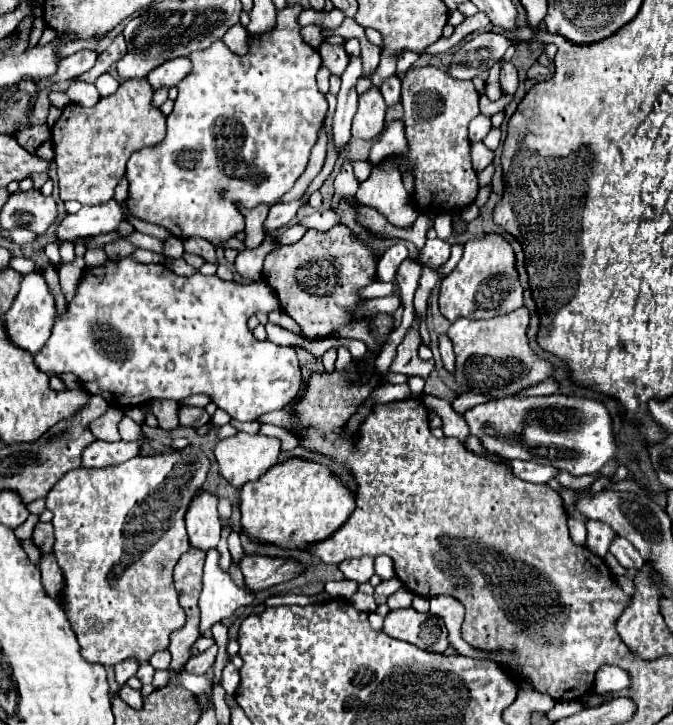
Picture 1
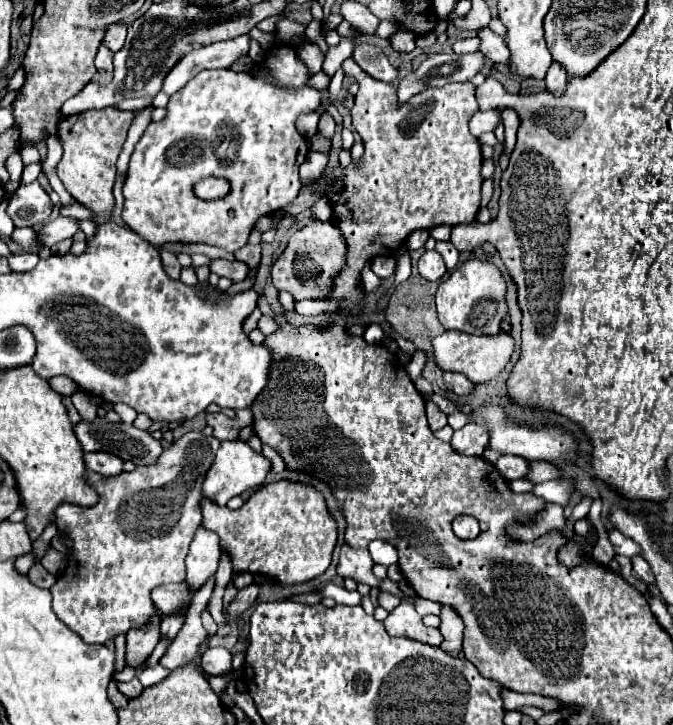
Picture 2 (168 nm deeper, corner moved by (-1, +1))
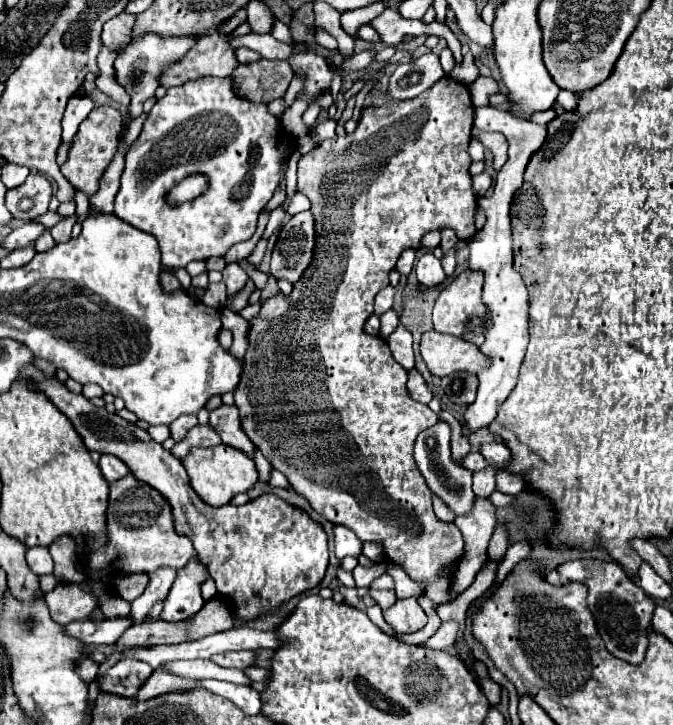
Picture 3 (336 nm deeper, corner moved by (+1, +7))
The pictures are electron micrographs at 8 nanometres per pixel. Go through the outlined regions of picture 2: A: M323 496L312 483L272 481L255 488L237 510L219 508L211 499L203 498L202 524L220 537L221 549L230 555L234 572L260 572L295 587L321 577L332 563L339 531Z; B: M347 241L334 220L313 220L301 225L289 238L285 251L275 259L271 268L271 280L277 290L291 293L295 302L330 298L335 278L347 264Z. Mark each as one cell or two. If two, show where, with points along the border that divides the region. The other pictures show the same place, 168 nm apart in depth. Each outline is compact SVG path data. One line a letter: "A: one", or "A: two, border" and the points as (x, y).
A: one
B: one

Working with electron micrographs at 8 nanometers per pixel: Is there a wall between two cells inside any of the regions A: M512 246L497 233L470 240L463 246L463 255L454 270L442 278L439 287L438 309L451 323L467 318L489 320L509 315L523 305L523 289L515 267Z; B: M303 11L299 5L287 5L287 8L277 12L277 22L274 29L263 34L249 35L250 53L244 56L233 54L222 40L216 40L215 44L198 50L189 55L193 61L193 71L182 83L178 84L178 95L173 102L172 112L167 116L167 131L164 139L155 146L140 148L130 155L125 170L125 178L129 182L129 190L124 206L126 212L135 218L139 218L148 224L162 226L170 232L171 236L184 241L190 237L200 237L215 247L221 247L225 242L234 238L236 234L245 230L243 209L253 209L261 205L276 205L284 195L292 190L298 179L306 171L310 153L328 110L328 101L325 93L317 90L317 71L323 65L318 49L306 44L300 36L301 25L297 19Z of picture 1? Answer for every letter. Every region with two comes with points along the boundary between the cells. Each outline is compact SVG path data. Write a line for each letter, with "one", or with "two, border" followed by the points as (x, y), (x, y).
A: one
B: one

